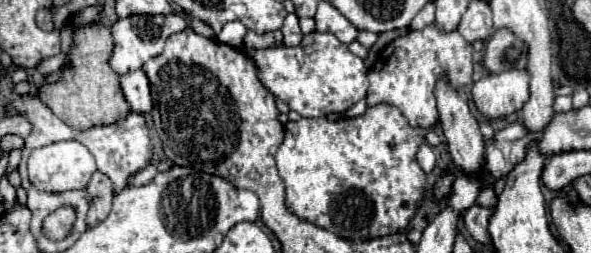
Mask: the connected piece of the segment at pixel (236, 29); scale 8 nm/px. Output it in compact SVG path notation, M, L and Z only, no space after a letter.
M233 20L223 26L223 30L217 34L217 40L223 44L229 44L229 46L239 46L243 42L245 32L247 32L247 28L241 22Z

